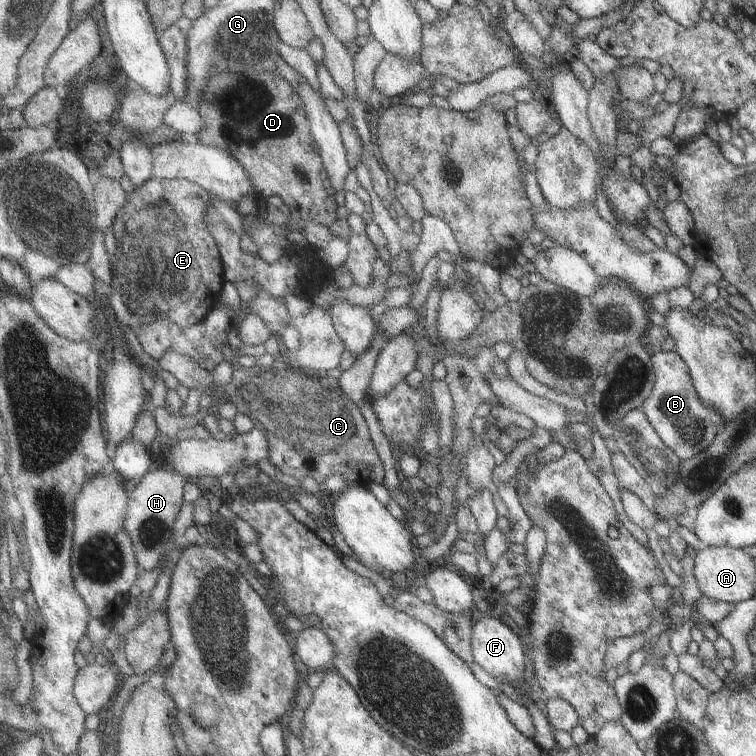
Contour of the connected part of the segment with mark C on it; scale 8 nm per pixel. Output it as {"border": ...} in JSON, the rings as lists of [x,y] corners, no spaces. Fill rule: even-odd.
{"border":[[[168,350],[159,364],[174,374],[182,385],[200,388],[205,396],[210,395],[214,402],[220,402],[222,409],[234,403],[239,412],[249,415],[258,428],[270,435],[270,459],[283,474],[299,480],[313,477],[319,483],[326,482],[333,474],[343,474],[348,478],[348,486],[344,486],[339,494],[352,486],[368,486],[372,482],[384,484],[386,468],[374,446],[368,420],[364,420],[355,400],[344,392],[339,379],[306,373],[285,358],[282,364],[270,368],[259,365],[246,368],[240,363],[233,383],[215,388],[212,372],[200,366],[192,356]],[[223,402],[226,405],[222,406]]]}

